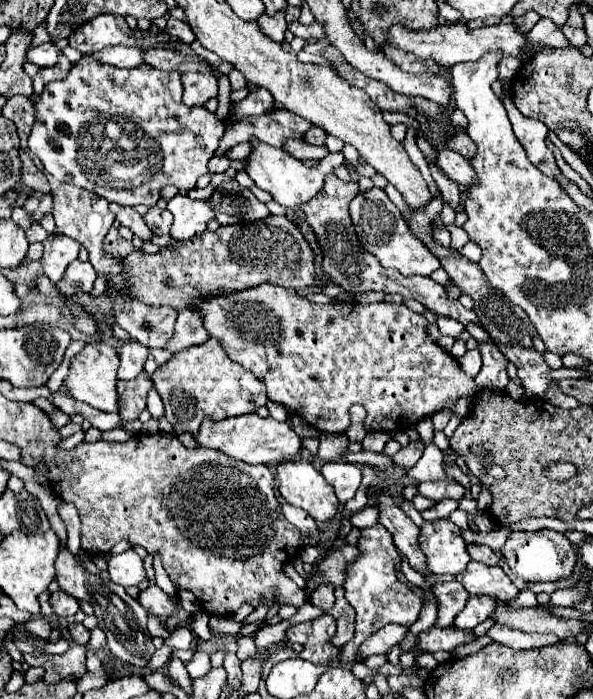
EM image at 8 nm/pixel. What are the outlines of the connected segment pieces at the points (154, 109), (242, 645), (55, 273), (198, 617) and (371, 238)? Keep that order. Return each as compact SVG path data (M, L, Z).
M83 56L69 72L69 76L65 80L59 82L49 82L45 86L45 90L41 92L41 96L37 96L37 116L35 116L35 124L33 130L29 134L29 150L39 156L39 160L43 162L45 170L57 178L59 182L71 182L75 186L81 186L93 194L99 194L101 198L105 198L107 202L117 202L121 206L137 206L137 204L145 204L149 208L153 208L157 204L157 200L161 198L161 190L165 186L177 186L181 192L189 192L195 188L195 182L199 176L209 174L209 160L213 158L213 152L219 148L219 142L225 134L225 124L223 120L217 118L217 114L209 112L205 106L185 106L181 102L181 74L177 72L163 72L157 70L153 66L141 66L141 68L133 68L133 70L125 70L125 68L117 68L111 64L101 64L99 60L95 60L93 56Z
M241 636L238 639L237 657L241 662L245 661L257 651L254 638L251 636Z
M55 232L47 240L43 240L43 246L45 246L45 252L43 252L41 262L45 268L45 276L51 282L57 282L57 280L61 280L65 268L73 260L77 260L81 244L77 240L69 240L67 236Z
M198 611L196 614L190 617L190 625L193 632L203 640L209 640L212 636L212 632L209 628L210 614L205 611Z
M369 188L365 192L359 192L353 200L351 200L351 224L357 232L357 238L361 242L361 246L365 248L365 252L373 254L383 268L395 268L399 270L403 276L431 276L431 272L439 270L439 258L431 254L431 250L413 236L413 232L409 230L407 222L403 220L403 216L399 214L399 210L395 208L395 204L387 198L385 190L379 188Z

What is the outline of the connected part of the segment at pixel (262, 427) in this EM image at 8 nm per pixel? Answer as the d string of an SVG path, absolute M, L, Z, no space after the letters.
M245 414L237 418L225 418L225 422L209 422L201 424L195 440L205 448L215 448L229 454L235 460L247 464L281 464L293 460L301 450L301 438L293 432L293 424L289 420L277 422L271 416L261 418L257 414Z

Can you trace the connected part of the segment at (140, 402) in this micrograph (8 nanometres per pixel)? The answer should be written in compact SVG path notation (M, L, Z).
M141 372L137 378L133 380L119 380L117 382L117 392L121 392L121 418L123 424L135 420L143 410L145 410L145 400L147 400L147 392L153 388L151 376L147 372Z

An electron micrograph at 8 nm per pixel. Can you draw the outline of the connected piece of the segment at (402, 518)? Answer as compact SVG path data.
M379 494L379 510L381 510L379 524L383 524L391 532L397 550L405 554L409 566L415 572L429 576L431 570L427 568L425 554L419 548L419 534L421 534L419 526L415 526L413 520L393 504L389 494Z

